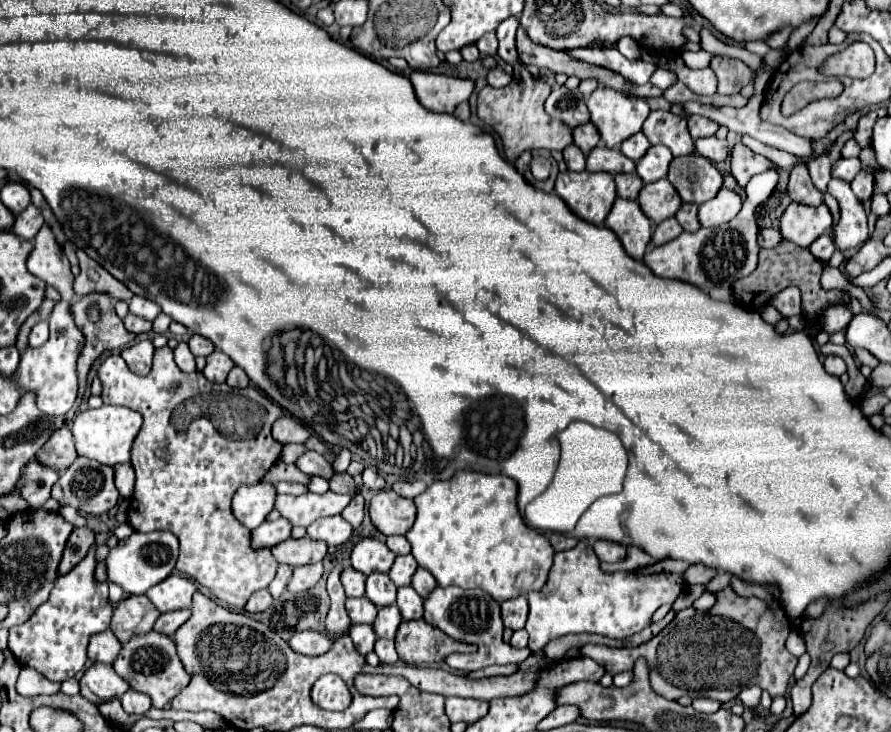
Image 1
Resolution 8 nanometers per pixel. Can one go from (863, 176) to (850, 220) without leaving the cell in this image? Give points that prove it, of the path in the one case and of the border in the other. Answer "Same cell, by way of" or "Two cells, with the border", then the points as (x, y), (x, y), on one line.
Two cells, with the border (850, 182), (850, 186), (853, 190), (853, 193), (855, 193), (855, 195), (866, 206)

